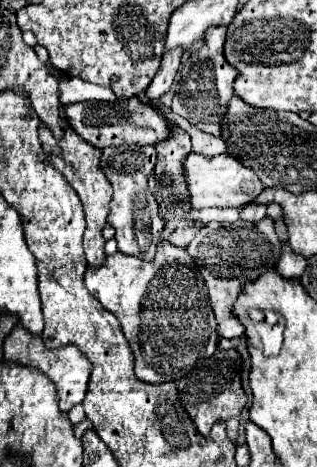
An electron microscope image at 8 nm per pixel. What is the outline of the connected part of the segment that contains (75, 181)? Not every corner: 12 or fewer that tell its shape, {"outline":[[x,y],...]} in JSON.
{"outline":[[59,113],[63,137],[39,125],[39,141],[77,191],[87,219],[89,265],[105,261],[111,185],[101,149]]}

